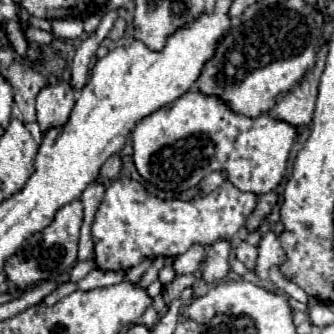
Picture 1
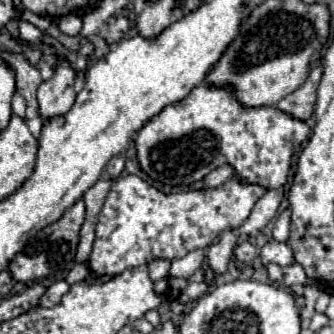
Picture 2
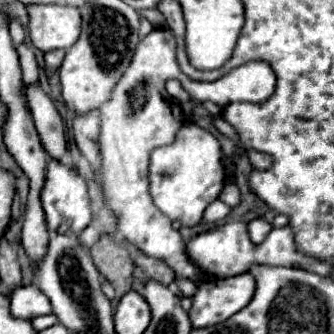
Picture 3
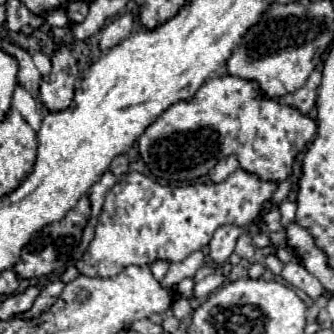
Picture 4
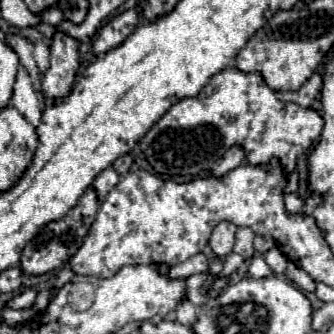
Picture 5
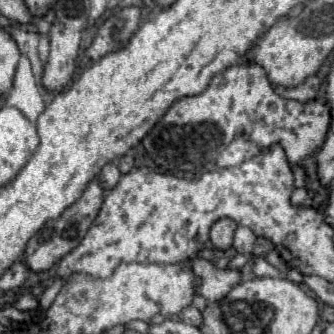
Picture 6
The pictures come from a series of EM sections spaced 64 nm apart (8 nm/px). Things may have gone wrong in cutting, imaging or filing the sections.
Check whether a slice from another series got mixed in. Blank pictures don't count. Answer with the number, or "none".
3

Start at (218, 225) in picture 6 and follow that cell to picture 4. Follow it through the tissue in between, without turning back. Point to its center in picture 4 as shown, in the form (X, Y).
(222, 247)

